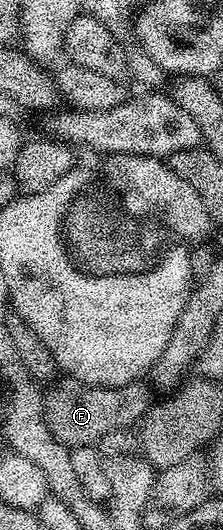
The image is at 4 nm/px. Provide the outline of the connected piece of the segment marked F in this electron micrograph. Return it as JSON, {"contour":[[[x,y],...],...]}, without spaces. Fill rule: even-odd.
{"contour":[[[57,381],[51,387],[53,390],[49,393],[47,391],[43,395],[44,420],[48,423],[52,435],[69,448],[73,446],[96,446],[101,438],[105,438],[108,434],[113,434],[116,430],[127,431],[129,429],[128,426],[134,425],[133,427],[135,427],[150,409],[148,390],[144,387],[145,383],[143,381],[131,382],[129,386],[118,386],[115,388],[110,386],[84,386],[80,382],[63,381]]]}

